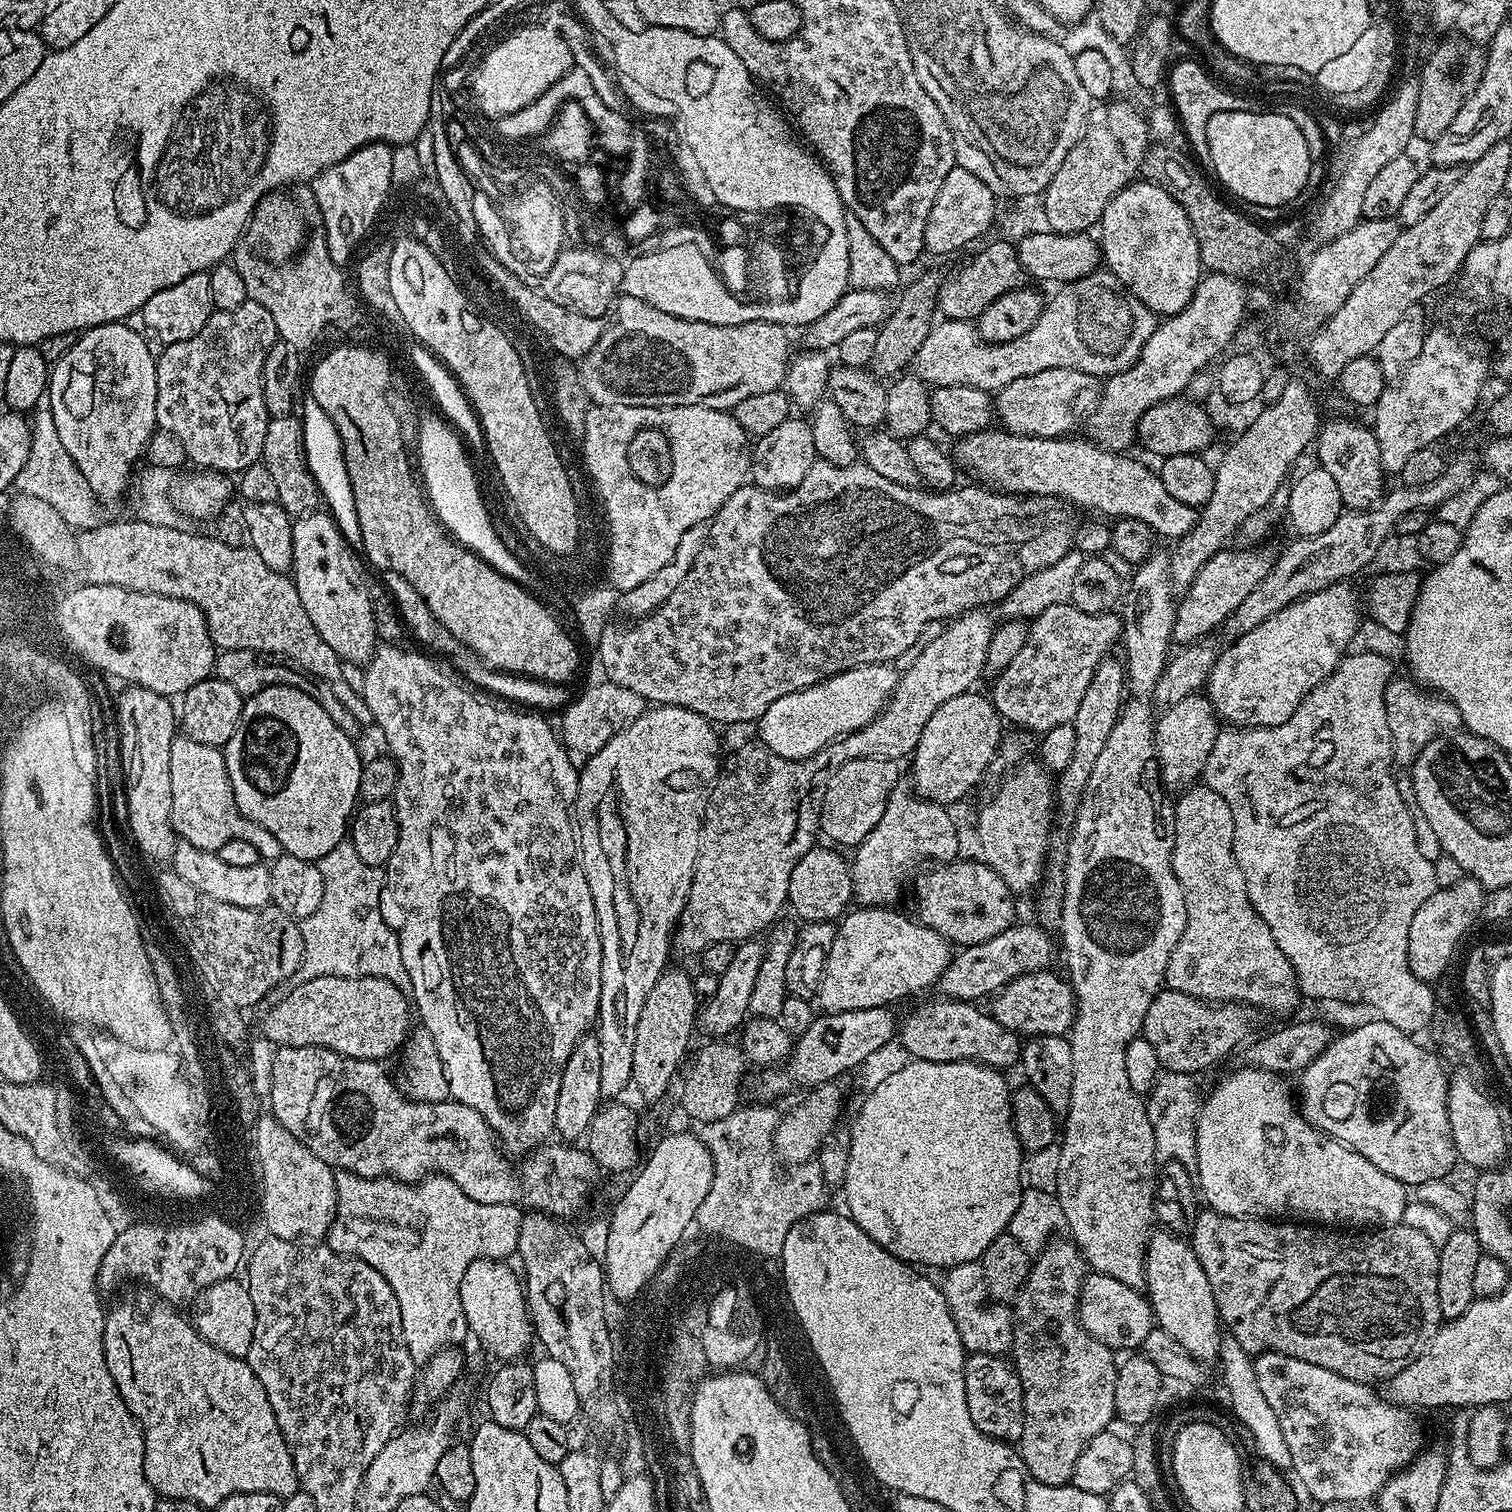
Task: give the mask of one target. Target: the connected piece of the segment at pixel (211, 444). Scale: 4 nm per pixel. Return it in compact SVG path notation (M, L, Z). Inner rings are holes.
M247 299L236 310L213 311L206 326L202 326L194 338L167 345L165 352L156 360L157 429L170 433L180 441L185 447L187 459L192 464L196 463L197 469L239 474L263 457L270 417L262 398L262 370L266 366L266 354L270 354L277 342L270 310Z

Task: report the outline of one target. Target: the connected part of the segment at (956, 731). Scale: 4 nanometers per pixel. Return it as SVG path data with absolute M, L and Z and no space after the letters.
M976 690L958 694L958 698L950 698L950 702L942 702L930 722L926 722L926 730L922 730L922 738L918 738L918 746L912 751L912 776L910 783L924 800L932 800L935 804L953 806L980 779L984 771L997 759L1000 741L1006 728L1000 719L998 710L987 695L979 696Z

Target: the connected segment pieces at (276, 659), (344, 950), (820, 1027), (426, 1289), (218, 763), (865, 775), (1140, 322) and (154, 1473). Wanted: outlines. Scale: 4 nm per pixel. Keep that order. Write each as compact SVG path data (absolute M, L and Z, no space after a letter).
M249 648L223 649L216 657L214 676L215 679L222 682L230 682L230 686L234 686L234 690L238 690L238 694L245 698L258 694L275 684L297 688L310 694L310 698L319 702L322 710L326 710L326 714L330 714L330 719L334 721L334 726L338 726L338 730L356 738L362 729L362 725L354 718L354 714L350 714L350 710L346 710L346 706L342 706L342 702L338 702L338 694L334 694L334 690L325 680L309 676L307 672L300 671L289 661L279 656L272 656L269 652L255 652Z
M350 840L339 843L317 861L324 878L322 902L314 914L299 921L303 936L303 961L297 972L301 981L315 977L381 977L410 990L409 974L395 938L384 932L381 914L382 872L362 861Z
M891 1007L887 1008L867 1008L866 1010L850 1010L849 1012L830 1012L820 1014L815 1017L813 1024L806 1030L804 1036L795 1041L791 1056L786 1061L788 1072L784 1070L764 1070L760 1076L760 1081L756 1084L757 1101L772 1102L775 1096L780 1096L788 1087L792 1080L796 1084L801 1084L804 1090L811 1090L820 1087L821 1084L830 1084L839 1081L839 1076L847 1074L851 1068L856 1068L859 1064L864 1064L875 1052L880 1052L891 1040L895 1041L898 1036L898 1016L892 1013Z
M336 1172L336 1218L332 1222L326 1237L327 1247L331 1248L338 1256L351 1256L378 1270L386 1282L390 1282L390 1290L394 1290L394 1298L398 1298L398 1306L402 1310L402 1334L406 1338L406 1346L410 1350L410 1358L414 1358L417 1366L427 1366L444 1348L456 1348L464 1339L469 1339L470 1333L466 1314L462 1314L462 1302L460 1301L460 1283L462 1274L476 1260L503 1261L504 1256L513 1255L516 1252L516 1243L520 1233L520 1225L514 1219L504 1220L500 1224L500 1219L504 1216L505 1209L495 1204L479 1204L474 1202L454 1182L439 1174L429 1174L417 1184L406 1184L403 1180L393 1180L391 1178L381 1178L379 1180L367 1180L364 1176L356 1176L353 1172Z
M180 734L170 746L170 794L172 795L172 826L185 844L193 844L207 852L219 853L230 838L246 838L258 850L261 861L271 862L282 855L278 838L253 820L248 820L234 802L234 790L220 748L194 742Z
M860 756L857 760L847 760L837 772L827 777L824 788L824 800L819 801L819 831L829 836L836 846L860 844L878 826L878 818L882 818L882 810L886 810L886 802L894 790L896 783L902 778L901 765L894 760L883 760L873 756Z
M1097 270L1086 278L1070 280L1059 285L1060 288L1051 297L1047 297L1038 322L1022 338L1010 342L988 344L980 337L975 323L967 320L941 319L933 323L930 334L914 361L915 375L929 386L974 386L978 390L995 394L1000 389L1018 382L1018 378L1030 378L1030 374L1042 374L1042 370L1055 368L1073 368L1082 370L1097 378L1107 378L1126 370L1142 354L1142 346L1150 342L1158 323L1157 313L1152 312L1136 295L1107 270Z
M159 1295L144 1296L141 1300L124 1300L113 1308L107 1309L104 1318L104 1353L106 1354L106 1370L110 1370L110 1378L114 1378L114 1386L118 1386L118 1394L122 1402L130 1410L144 1433L144 1473L146 1482L150 1482L152 1491L157 1497L170 1500L189 1500L200 1505L204 1510L215 1510L226 1498L239 1492L265 1492L281 1498L293 1496L300 1488L300 1479L296 1476L292 1451L280 1432L278 1422L274 1418L274 1410L270 1410L270 1398L266 1398L266 1390L262 1382L250 1370L247 1359L231 1356L202 1339L191 1323L188 1324L179 1316L177 1309L165 1303Z

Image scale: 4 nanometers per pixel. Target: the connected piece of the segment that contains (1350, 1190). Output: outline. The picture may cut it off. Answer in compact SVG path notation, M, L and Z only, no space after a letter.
M1244 1066L1241 1072L1232 1072L1212 1093L1207 1093L1203 1101L1200 1114L1196 1118L1196 1149L1198 1150L1198 1192L1209 1209L1214 1212L1221 1212L1223 1216L1238 1216L1241 1218L1291 1218L1296 1222L1307 1222L1312 1226L1340 1226L1343 1220L1353 1220L1360 1224L1365 1220L1368 1226L1391 1226L1401 1223L1403 1212L1410 1201L1410 1192L1405 1184L1398 1182L1398 1178L1390 1178L1390 1174L1382 1174L1374 1162L1362 1158L1354 1150L1350 1150L1342 1142L1325 1136L1319 1129L1313 1127L1300 1114L1297 1101L1294 1099L1294 1092L1288 1089L1288 1084L1283 1075L1273 1072L1261 1072L1259 1068Z

